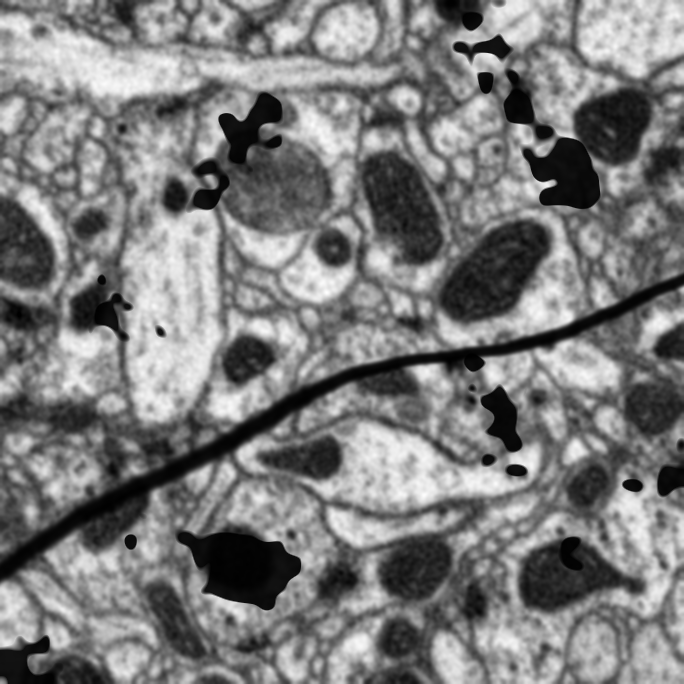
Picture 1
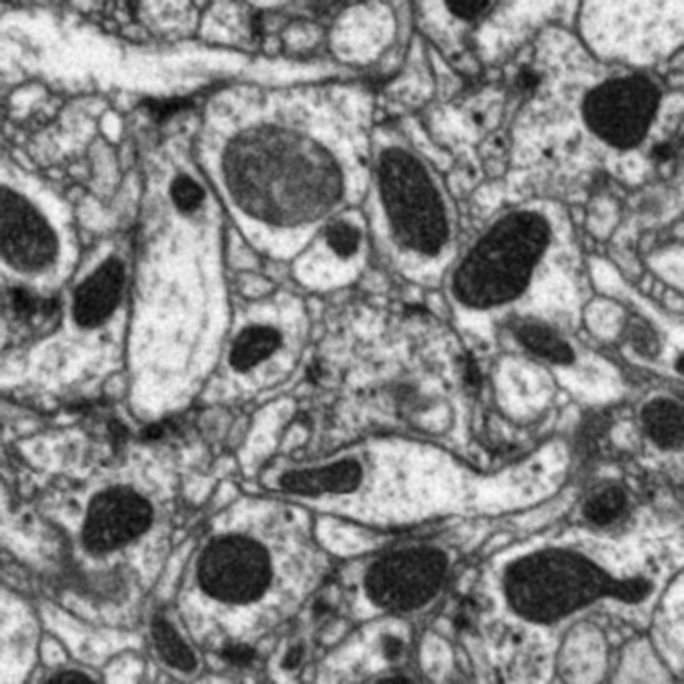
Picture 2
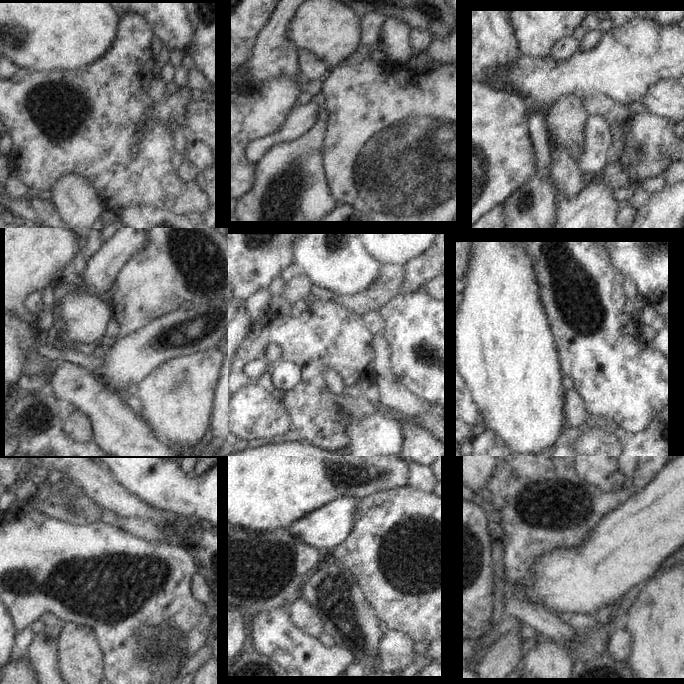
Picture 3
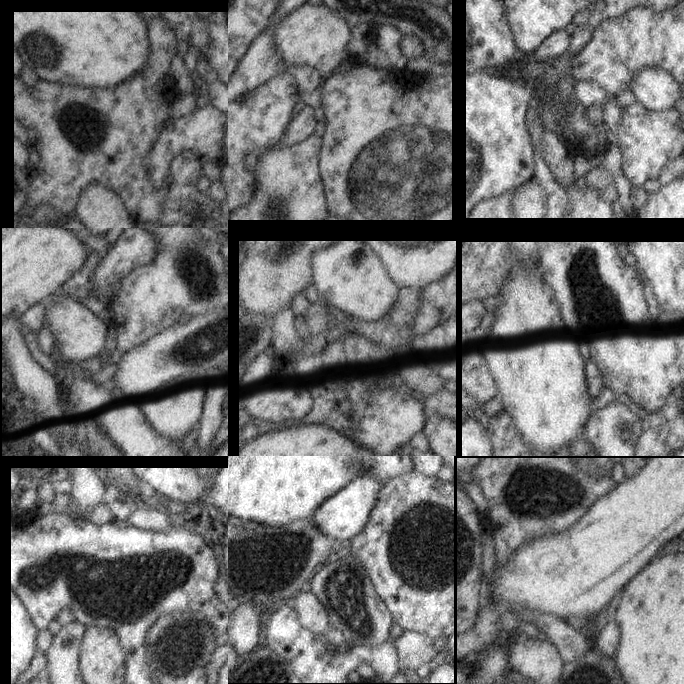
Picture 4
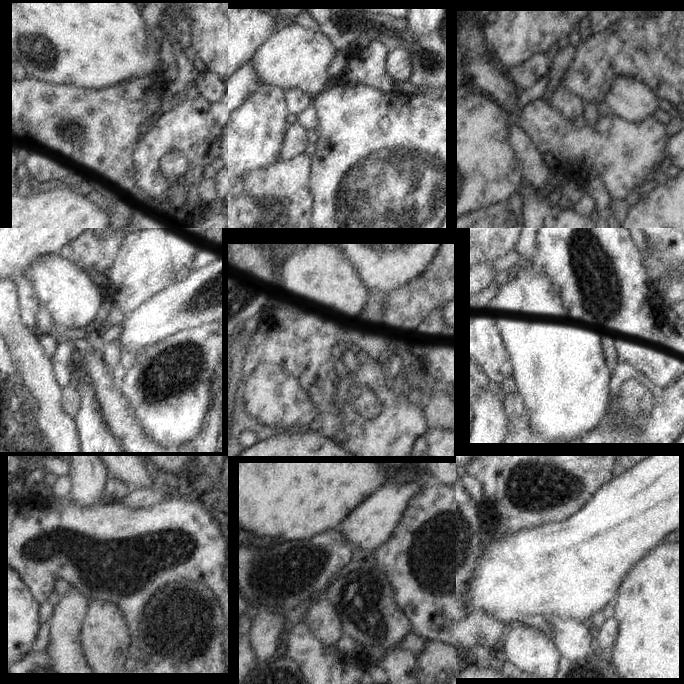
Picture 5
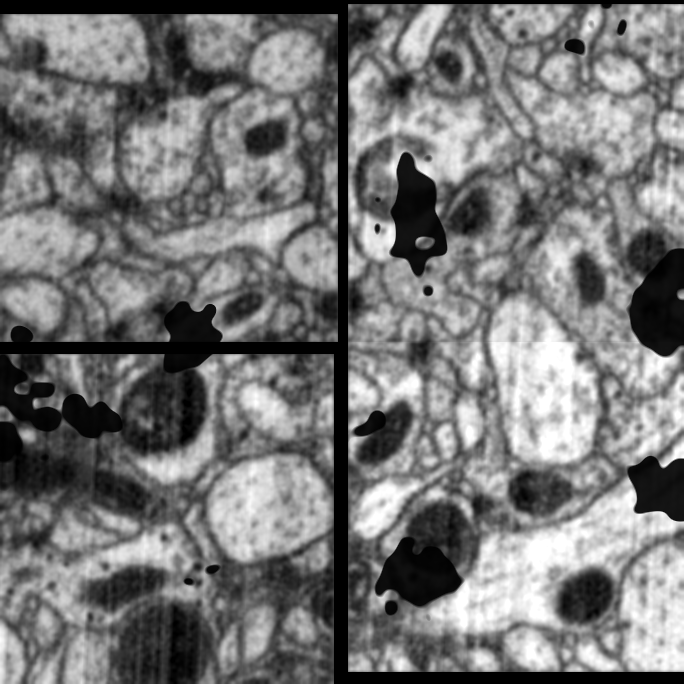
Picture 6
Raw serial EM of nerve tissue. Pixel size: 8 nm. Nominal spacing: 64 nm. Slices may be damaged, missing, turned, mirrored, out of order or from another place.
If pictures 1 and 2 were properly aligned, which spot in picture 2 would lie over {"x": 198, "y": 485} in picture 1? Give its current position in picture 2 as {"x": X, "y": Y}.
{"x": 195, "y": 506}

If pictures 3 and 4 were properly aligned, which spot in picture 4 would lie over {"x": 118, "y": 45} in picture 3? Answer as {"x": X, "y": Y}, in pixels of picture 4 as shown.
{"x": 145, "y": 60}

